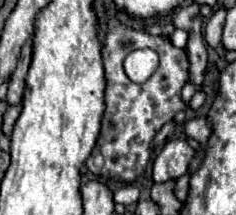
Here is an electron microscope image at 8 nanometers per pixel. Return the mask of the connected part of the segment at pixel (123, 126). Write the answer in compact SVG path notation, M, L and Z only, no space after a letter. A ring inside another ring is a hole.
M109 18L101 56L107 80L105 112L101 120L101 134L95 144L95 150L87 160L87 168L97 176L133 182L143 174L147 162L151 160L151 142L155 134L165 122L173 120L175 112L185 110L185 104L181 100L181 88L189 80L187 52L175 48L167 38L147 36L145 32L137 32L117 18ZM125 42L129 42L129 46L123 46ZM137 48L151 48L159 54L159 66L145 84L131 82L123 72L125 56Z

